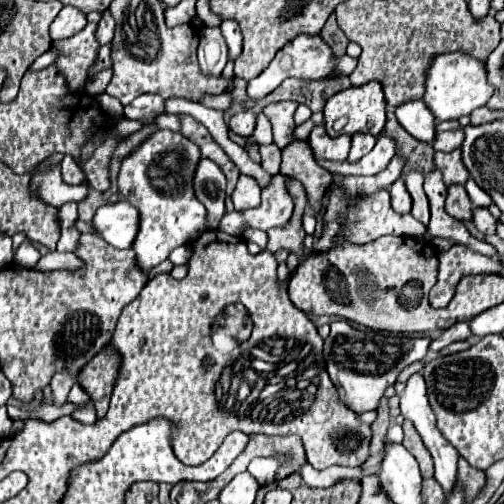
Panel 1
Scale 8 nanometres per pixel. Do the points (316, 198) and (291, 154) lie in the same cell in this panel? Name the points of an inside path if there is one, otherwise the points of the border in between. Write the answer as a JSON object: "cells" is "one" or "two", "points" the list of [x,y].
{"cells":"one","points":[[309,170]]}

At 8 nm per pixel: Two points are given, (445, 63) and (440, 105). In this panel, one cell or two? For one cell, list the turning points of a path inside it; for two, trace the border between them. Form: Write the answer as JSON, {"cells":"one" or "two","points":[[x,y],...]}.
{"cells":"one","points":[[440,83]]}

